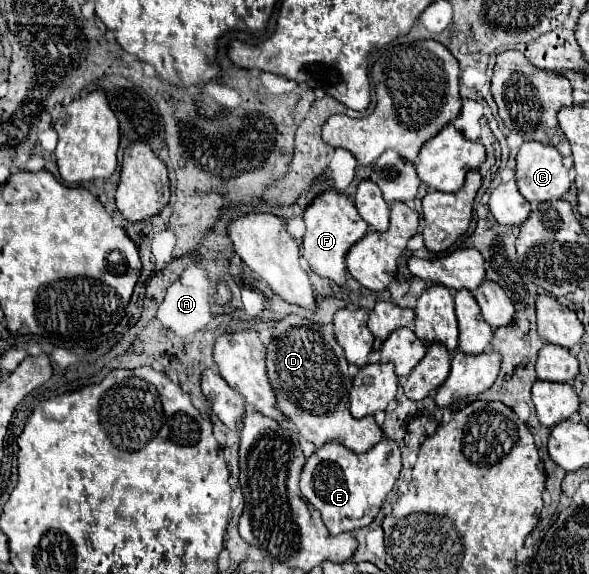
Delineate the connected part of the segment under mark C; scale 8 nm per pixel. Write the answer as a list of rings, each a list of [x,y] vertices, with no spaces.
[[[524,142],[516,156],[516,178],[528,202],[548,202],[560,198],[570,188],[568,168],[554,146]]]

